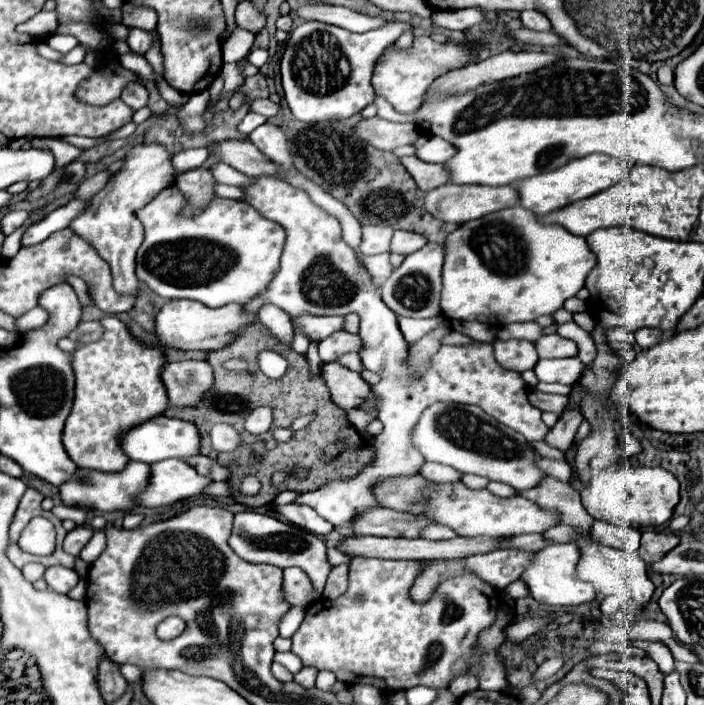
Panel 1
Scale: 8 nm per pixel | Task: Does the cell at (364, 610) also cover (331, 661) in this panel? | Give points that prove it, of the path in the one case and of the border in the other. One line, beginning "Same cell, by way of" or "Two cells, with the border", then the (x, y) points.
Same cell, by way of (346, 626)

